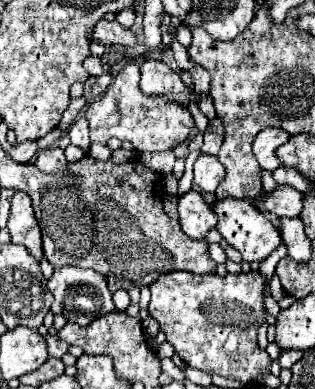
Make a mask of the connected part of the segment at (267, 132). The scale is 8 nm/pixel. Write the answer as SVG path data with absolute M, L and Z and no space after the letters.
M264 128L258 132L256 140L252 142L252 150L254 150L254 156L258 158L258 162L264 170L272 172L280 166L280 160L276 158L274 150L280 144L284 144L288 138L290 138L290 134L284 132L282 128Z

